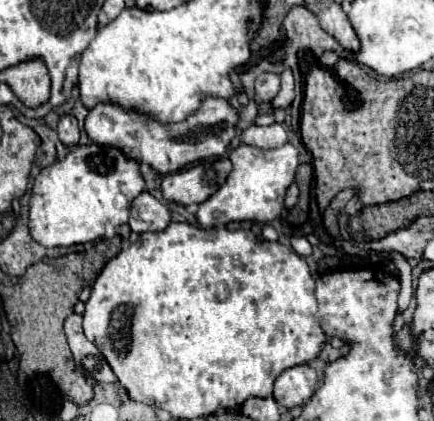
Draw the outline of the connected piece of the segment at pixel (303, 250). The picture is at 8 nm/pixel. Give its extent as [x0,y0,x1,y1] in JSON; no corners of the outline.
[290,236,312,256]

